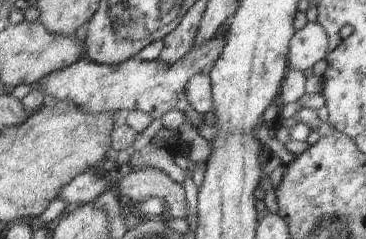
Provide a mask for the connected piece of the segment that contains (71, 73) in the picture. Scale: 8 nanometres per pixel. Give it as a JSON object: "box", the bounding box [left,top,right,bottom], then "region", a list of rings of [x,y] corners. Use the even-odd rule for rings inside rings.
{"box":[33,26,225,119],"region":[[[221,26],[211,40],[201,46],[193,46],[183,58],[173,64],[163,64],[161,60],[143,62],[135,58],[117,66],[105,66],[97,62],[82,60],[67,66],[63,70],[45,76],[33,85],[35,90],[43,90],[43,94],[53,96],[59,102],[73,100],[87,114],[103,114],[103,112],[119,112],[119,110],[138,110],[153,119],[161,118],[169,110],[177,110],[189,116],[189,104],[185,100],[184,89],[189,78],[197,74],[208,75],[212,65],[216,63],[223,48],[225,26]]]}

